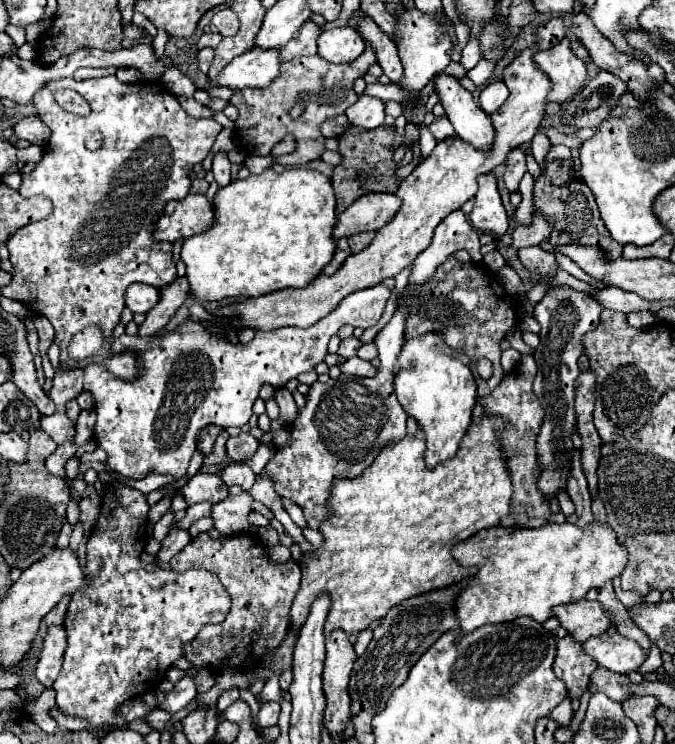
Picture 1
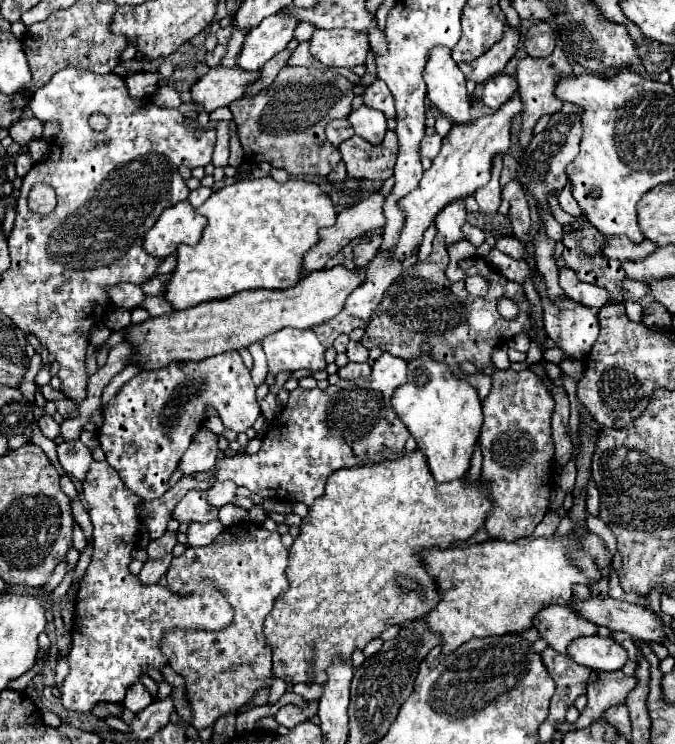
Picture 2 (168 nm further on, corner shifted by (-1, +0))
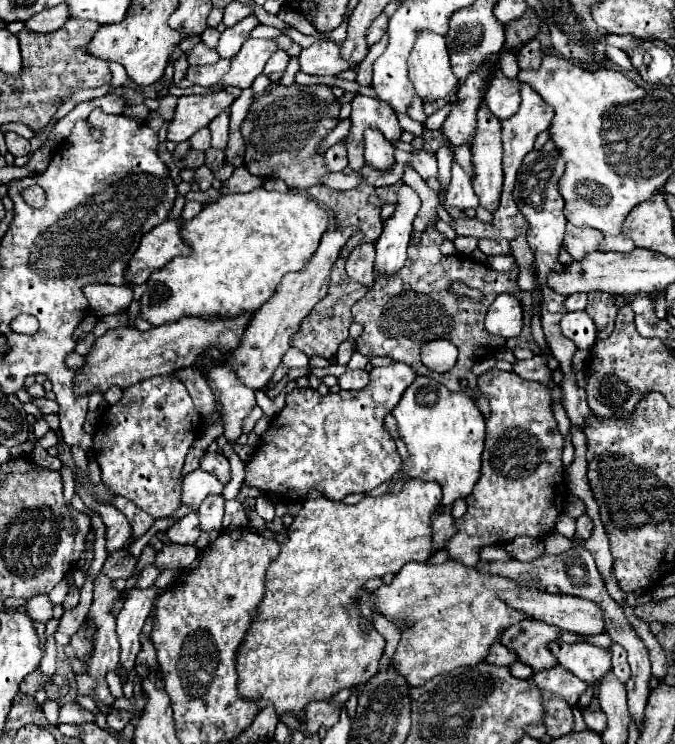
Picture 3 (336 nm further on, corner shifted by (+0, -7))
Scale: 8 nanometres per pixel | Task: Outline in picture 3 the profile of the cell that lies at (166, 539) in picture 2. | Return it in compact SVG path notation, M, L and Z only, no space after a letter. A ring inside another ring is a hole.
M150 563L150 565L146 565L144 569L142 569L142 575L140 575L140 579L138 579L138 587L150 587L156 579L158 579L158 575L160 575L162 571L154 565L154 563Z

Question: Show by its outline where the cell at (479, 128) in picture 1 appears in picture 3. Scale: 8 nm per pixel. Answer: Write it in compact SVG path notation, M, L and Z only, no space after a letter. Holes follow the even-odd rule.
M422 31L408 59L410 79L420 99L446 99L456 91L458 79L448 61L448 47L442 35Z

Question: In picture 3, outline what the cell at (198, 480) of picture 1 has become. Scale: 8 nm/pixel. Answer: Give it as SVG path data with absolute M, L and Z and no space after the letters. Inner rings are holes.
M188 513L168 529L170 543L194 543L198 535L200 535L200 521L196 513Z

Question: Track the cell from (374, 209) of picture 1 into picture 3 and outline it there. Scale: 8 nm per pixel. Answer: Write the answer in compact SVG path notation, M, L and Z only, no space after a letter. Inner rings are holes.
M344 227L326 231L320 239L320 247L312 255L312 259L296 273L288 273L282 277L278 291L254 313L254 319L250 321L250 327L246 327L246 335L242 337L242 347L234 351L230 359L234 359L234 365L238 367L238 375L242 375L242 381L250 389L262 389L274 375L276 367L280 365L282 355L288 351L290 337L298 331L300 321L312 311L312 307L326 297L328 285L330 285L330 269L340 255L340 249L346 245L346 241L358 233L358 227Z

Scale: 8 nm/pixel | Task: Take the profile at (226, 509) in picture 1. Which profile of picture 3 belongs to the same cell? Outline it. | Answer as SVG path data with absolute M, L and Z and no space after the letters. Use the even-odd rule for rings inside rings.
M166 545L158 555L156 555L156 565L160 569L186 569L192 561L196 561L198 549L196 545Z

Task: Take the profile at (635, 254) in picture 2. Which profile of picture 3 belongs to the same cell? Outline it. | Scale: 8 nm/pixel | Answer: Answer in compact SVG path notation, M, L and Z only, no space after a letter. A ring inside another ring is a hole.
M572 223L566 225L564 247L568 249L574 261L582 261L584 255L598 251L602 243L604 243L604 235L600 231L590 227L574 227Z

